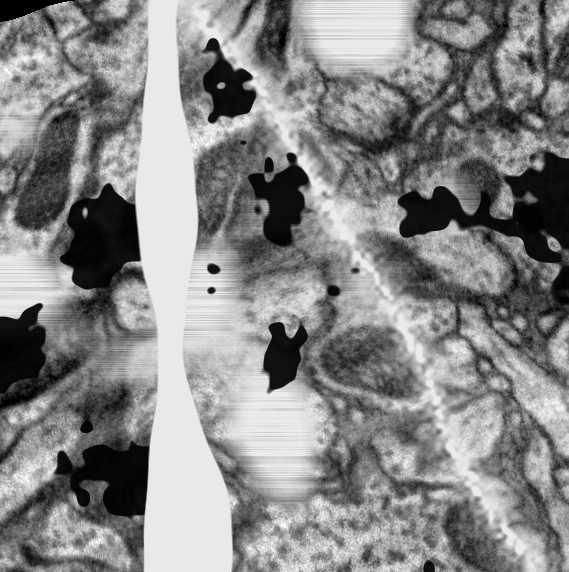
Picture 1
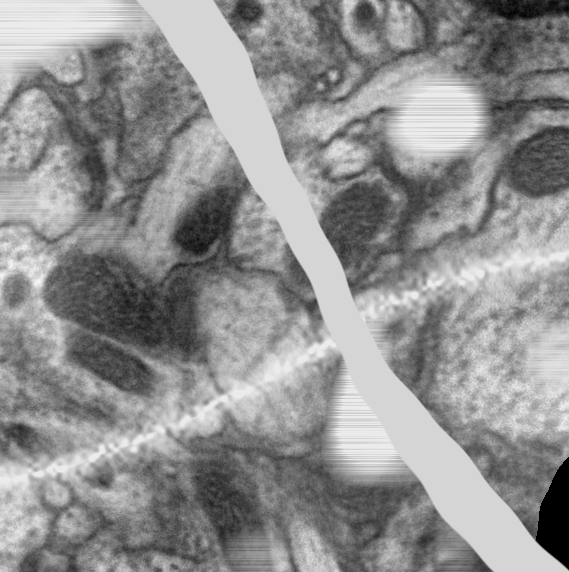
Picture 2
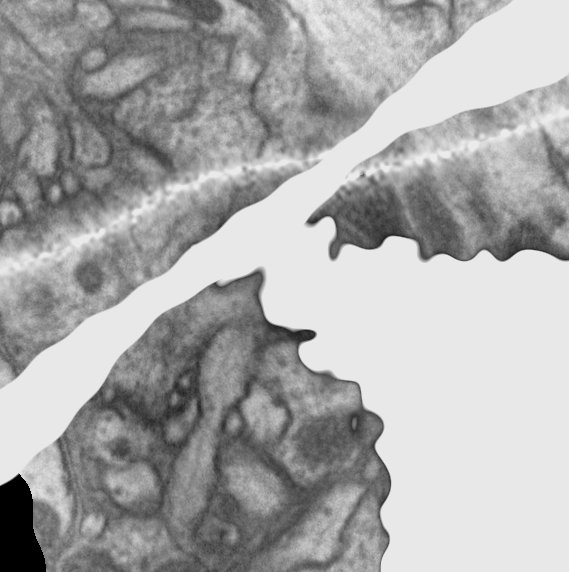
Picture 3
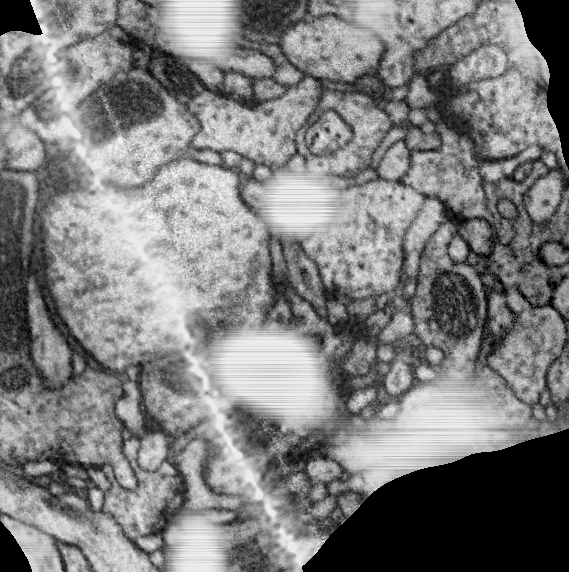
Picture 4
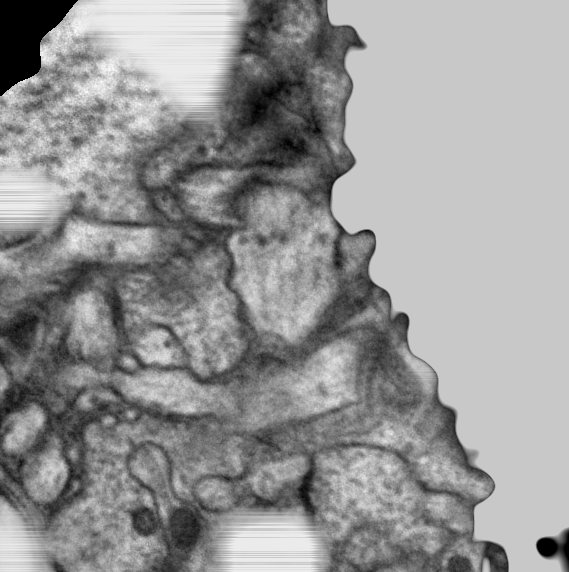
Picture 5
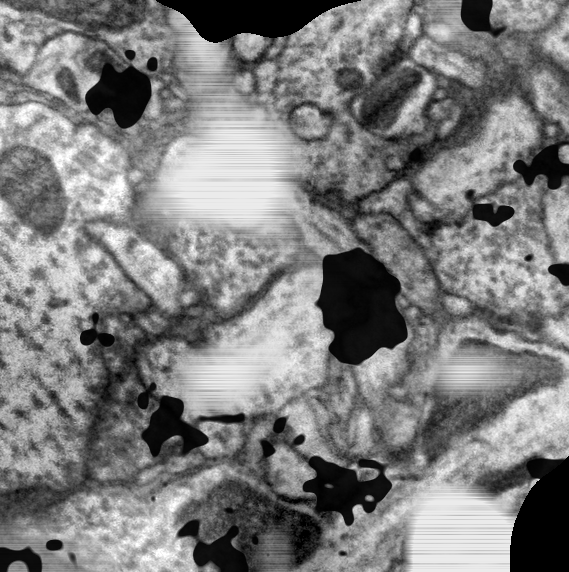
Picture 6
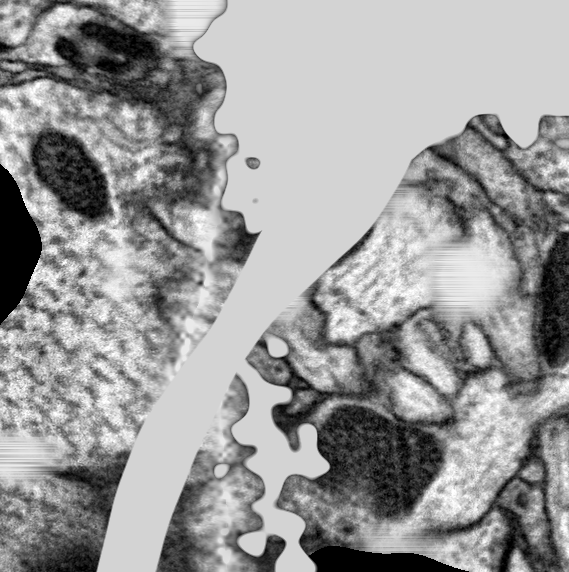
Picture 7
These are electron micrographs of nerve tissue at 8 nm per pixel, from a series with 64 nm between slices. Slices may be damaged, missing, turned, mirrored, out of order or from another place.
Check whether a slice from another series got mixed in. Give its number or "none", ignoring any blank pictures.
4

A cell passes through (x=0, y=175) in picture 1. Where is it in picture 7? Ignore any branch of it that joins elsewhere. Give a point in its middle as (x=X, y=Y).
(x=534, y=474)

